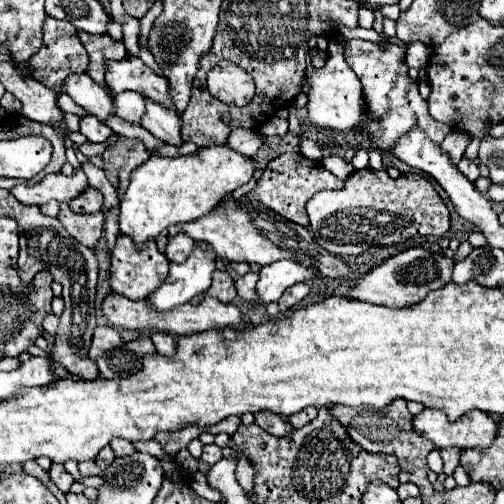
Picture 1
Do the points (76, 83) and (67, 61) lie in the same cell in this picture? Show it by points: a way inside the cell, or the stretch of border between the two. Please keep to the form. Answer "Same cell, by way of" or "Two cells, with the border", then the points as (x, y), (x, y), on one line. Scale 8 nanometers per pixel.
Two cells, with the border (62, 93), (64, 81), (69, 76), (71, 76), (71, 74), (87, 73)

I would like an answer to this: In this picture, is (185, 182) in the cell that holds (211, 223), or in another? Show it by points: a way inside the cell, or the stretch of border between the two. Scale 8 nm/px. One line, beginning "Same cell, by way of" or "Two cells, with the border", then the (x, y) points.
Two cells, with the border (154, 239), (160, 233), (163, 233), (163, 230), (168, 229), (169, 226), (192, 222), (205, 214), (210, 214), (223, 196), (227, 194), (232, 195)

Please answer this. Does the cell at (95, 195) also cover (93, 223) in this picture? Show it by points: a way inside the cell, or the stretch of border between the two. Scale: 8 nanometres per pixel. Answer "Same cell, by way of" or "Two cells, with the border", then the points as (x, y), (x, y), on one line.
Two cells, with the border (68, 203), (69, 208), (74, 213), (77, 214), (96, 214), (97, 212), (102, 211)

